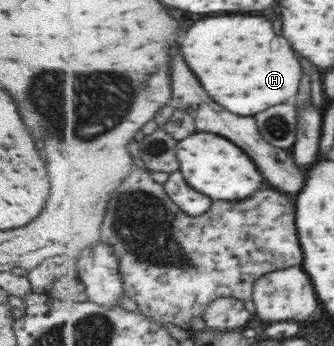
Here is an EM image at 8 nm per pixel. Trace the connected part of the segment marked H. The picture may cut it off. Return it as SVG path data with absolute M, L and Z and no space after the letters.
M260 16L206 18L196 22L190 28L190 32L182 36L180 44L188 64L194 68L194 72L198 72L198 78L202 80L202 84L206 84L206 90L210 92L210 96L214 96L214 100L218 100L222 106L230 108L236 114L256 116L272 106L286 104L300 94L304 66L300 64L300 58L296 56L290 42L284 36L276 34L274 24L268 18L260 18Z

